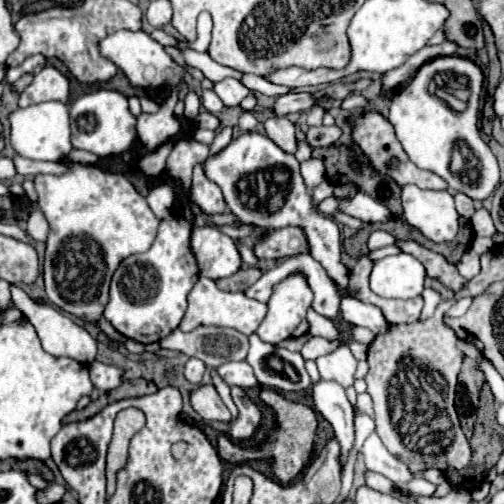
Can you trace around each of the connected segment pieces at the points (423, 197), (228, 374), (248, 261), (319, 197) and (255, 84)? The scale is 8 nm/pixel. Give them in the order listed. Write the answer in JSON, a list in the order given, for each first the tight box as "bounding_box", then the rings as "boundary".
[{"bounding_box":[402,184,460,242],"boundary":[[[410,184],[402,188],[402,206],[402,218],[432,242],[450,242],[456,238],[460,224],[450,192],[422,190]]]},{"bounding_box":[216,360,258,388],"boundary":[[[242,360],[242,362],[228,362],[216,368],[218,376],[228,384],[228,386],[240,386],[240,388],[252,388],[258,386],[252,368]]]},{"bounding_box":[234,240,258,267],"boundary":[[[237,240],[234,242],[240,252],[243,263],[250,267],[256,266],[258,264],[258,258],[253,254],[253,251],[250,248],[241,245]]]},{"bounding_box":[312,182,332,208],"boundary":[[[322,182],[322,184],[318,184],[314,190],[312,190],[312,204],[314,204],[314,208],[318,208],[318,204],[324,200],[324,198],[328,198],[332,194],[332,184],[330,182]]]},{"bounding_box":[240,74,292,96],"boundary":[[[242,74],[240,82],[252,90],[252,92],[260,92],[260,94],[266,94],[266,96],[282,96],[282,94],[288,94],[292,90],[288,90],[286,86],[276,86],[272,82],[268,82],[266,78],[262,76],[256,76],[256,74]]]}]

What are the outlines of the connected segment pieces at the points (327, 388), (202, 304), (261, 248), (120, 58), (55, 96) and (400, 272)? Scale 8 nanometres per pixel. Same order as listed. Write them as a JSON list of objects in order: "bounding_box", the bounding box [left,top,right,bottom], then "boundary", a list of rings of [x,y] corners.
[{"bounding_box":[312,380,354,464],"boundary":[[[318,380],[316,384],[312,384],[312,398],[314,408],[334,428],[334,436],[342,448],[340,462],[344,464],[348,452],[354,448],[354,412],[344,394],[344,388],[332,380]]]},{"bounding_box":[180,276,266,334],"boundary":[[[200,276],[198,282],[194,284],[192,292],[188,294],[188,310],[180,322],[182,332],[190,332],[198,326],[228,326],[236,328],[242,334],[252,334],[260,326],[260,322],[266,316],[266,304],[248,298],[244,292],[224,292],[216,286],[214,280]]]},{"bounding_box":[254,226,310,260],"boundary":[[[296,226],[270,230],[254,244],[254,254],[260,260],[280,260],[288,256],[298,256],[300,252],[310,252],[310,246],[304,230]]]},{"bounding_box":[100,30,184,88],"boundary":[[[118,30],[100,42],[100,52],[102,52],[102,56],[110,58],[128,76],[132,86],[140,86],[140,88],[170,86],[170,88],[176,88],[184,80],[184,70],[178,64],[174,64],[172,58],[164,52],[162,44],[152,40],[144,30],[138,30],[138,32]]]},{"bounding_box":[18,66,68,108],"boundary":[[[44,66],[40,74],[34,76],[34,80],[20,92],[18,104],[20,108],[26,108],[30,104],[46,100],[68,102],[68,78],[60,74],[54,66]]]},{"bounding_box":[370,254,426,300],"boundary":[[[410,254],[386,256],[374,264],[370,286],[378,296],[410,300],[422,294],[426,268]]]}]

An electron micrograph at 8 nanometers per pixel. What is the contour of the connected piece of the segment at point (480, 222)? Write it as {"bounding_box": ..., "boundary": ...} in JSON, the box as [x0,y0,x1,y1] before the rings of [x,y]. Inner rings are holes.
{"bounding_box":[470,208,496,236],"boundary":[[[484,208],[476,210],[476,214],[470,218],[470,224],[478,236],[494,236],[496,234],[492,218],[490,218],[488,210],[484,210]]]}

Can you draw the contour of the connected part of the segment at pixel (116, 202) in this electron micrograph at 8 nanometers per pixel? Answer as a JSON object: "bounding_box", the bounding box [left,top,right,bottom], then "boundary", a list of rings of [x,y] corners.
{"bounding_box":[34,158,160,326],"boundary":[[[68,158],[60,162],[68,166],[64,174],[34,176],[38,206],[50,224],[44,286],[50,304],[84,324],[98,326],[108,304],[112,274],[124,258],[146,252],[152,246],[160,220],[124,174],[106,172],[90,164],[74,164]]]}

